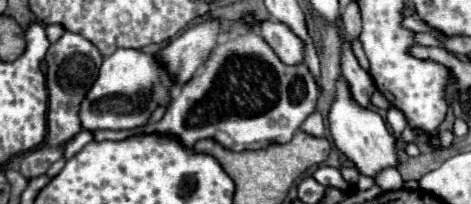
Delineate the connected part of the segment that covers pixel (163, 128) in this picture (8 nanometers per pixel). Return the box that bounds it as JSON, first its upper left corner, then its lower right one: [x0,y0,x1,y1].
[94,32,318,152]

